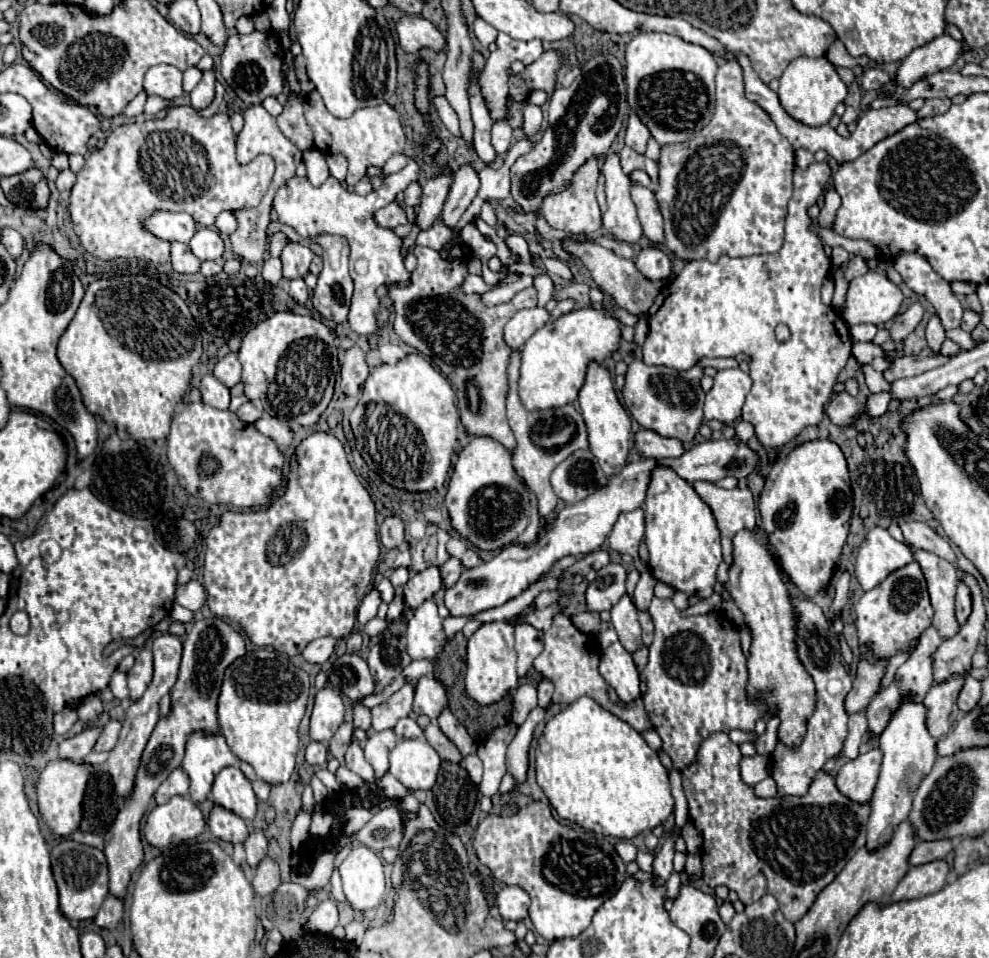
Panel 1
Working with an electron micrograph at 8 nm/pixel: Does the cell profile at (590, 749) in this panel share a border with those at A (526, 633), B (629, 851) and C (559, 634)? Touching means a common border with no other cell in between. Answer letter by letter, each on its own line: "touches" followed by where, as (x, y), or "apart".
A: apart
B: touches (624, 839)
C: touches (604, 709)

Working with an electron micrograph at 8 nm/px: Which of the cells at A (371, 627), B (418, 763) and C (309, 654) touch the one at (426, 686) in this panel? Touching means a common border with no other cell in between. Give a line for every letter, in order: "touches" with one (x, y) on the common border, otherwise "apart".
A: apart
B: apart
C: apart

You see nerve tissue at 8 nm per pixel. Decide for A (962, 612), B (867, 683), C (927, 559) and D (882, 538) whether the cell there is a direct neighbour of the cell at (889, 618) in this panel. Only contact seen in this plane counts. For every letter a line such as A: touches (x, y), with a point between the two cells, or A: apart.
A: apart
B: touches (874, 661)
C: touches (927, 589)
D: touches (886, 576)

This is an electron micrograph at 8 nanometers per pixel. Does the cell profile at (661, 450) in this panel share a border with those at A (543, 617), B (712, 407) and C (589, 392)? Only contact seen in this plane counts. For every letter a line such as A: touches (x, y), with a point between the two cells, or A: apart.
A: apart
B: apart
C: touches (631, 438)

